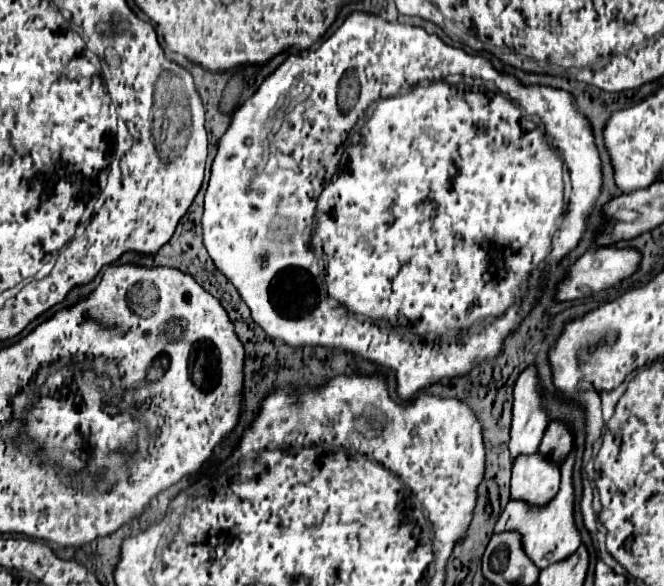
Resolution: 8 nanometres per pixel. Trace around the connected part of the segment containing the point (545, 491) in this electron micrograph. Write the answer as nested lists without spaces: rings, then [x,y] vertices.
[[[538,452],[532,456],[520,456],[512,468],[510,500],[522,500],[530,506],[548,504],[560,488],[560,468],[540,460]]]

